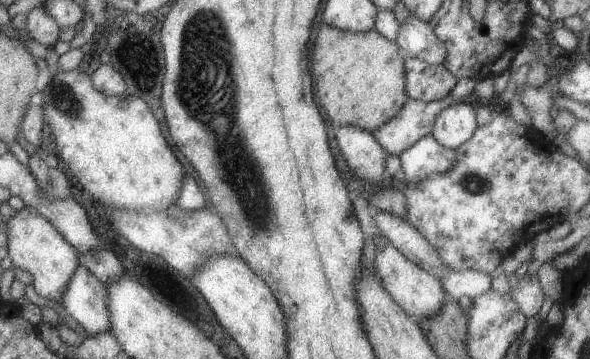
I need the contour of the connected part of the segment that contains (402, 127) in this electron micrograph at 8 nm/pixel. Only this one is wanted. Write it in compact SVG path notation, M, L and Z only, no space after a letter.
M448 95L431 102L408 98L404 106L388 122L372 130L371 136L387 154L394 154L398 157L400 152L410 148L422 136L431 133L432 124L438 112L458 102L463 101L454 100Z

